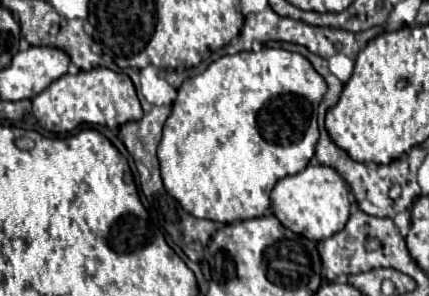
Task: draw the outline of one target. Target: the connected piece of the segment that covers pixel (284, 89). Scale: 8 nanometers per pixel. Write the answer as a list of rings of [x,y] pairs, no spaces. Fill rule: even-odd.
[[[264,46],[260,52],[238,52],[234,56],[222,56],[218,60],[214,60],[202,74],[198,74],[194,78],[186,78],[182,82],[182,86],[178,88],[178,98],[174,100],[172,112],[164,124],[164,136],[158,146],[158,160],[160,160],[160,172],[162,172],[166,192],[172,198],[176,198],[178,204],[188,214],[192,214],[196,218],[208,218],[214,222],[230,224],[234,220],[248,220],[248,218],[262,216],[270,208],[270,192],[272,192],[274,184],[288,174],[296,174],[296,172],[304,170],[306,164],[310,162],[310,158],[314,156],[314,148],[318,142],[316,110],[318,110],[318,104],[324,94],[326,94],[326,82],[322,80],[322,76],[318,76],[318,72],[314,72],[314,66],[302,54],[288,52],[284,48]]]

